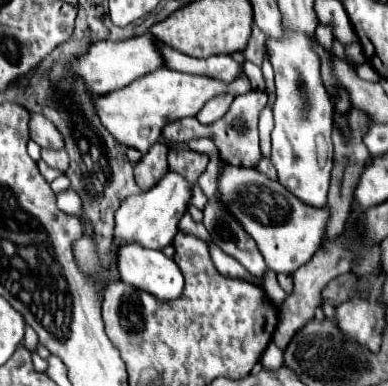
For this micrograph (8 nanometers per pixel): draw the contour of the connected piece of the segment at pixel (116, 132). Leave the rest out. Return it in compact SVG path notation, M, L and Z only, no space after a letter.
M160 67L154 73L146 73L146 77L132 81L130 85L126 85L126 89L116 89L114 93L94 97L92 105L94 105L94 113L98 115L102 125L116 141L120 141L122 145L134 147L140 153L146 153L146 149L150 149L150 145L154 145L160 139L160 127L164 127L168 121L194 117L202 109L202 105L214 95L220 95L220 93L242 95L242 93L248 93L250 89L252 85L244 71L232 83L226 85L210 77L186 75L186 73Z

